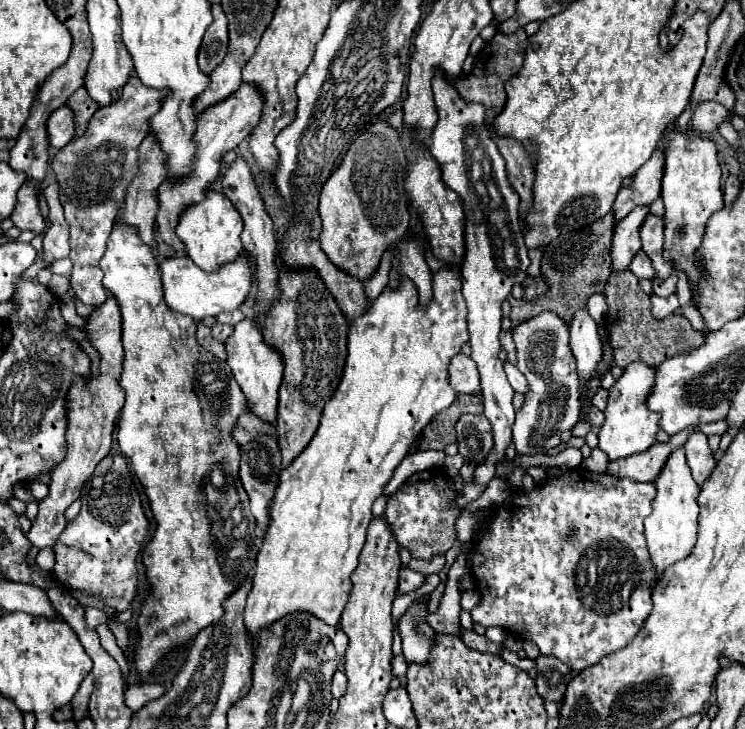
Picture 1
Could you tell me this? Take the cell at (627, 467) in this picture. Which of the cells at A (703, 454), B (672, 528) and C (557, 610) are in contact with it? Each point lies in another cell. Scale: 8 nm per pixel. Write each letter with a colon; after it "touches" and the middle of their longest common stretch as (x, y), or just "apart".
A: touches (687, 437)
B: touches (665, 462)
C: touches (629, 478)

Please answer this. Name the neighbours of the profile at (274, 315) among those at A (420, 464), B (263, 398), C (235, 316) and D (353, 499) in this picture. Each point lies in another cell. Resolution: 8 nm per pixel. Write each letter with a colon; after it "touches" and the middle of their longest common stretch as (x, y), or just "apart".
A: apart
B: touches (282, 371)
C: apart
D: touches (327, 400)

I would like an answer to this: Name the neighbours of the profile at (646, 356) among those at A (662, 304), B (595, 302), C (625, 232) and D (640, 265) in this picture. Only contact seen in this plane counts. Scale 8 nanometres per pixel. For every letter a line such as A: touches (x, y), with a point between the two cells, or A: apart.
A: touches (657, 318)
B: touches (605, 308)
C: touches (618, 269)
D: touches (633, 274)

